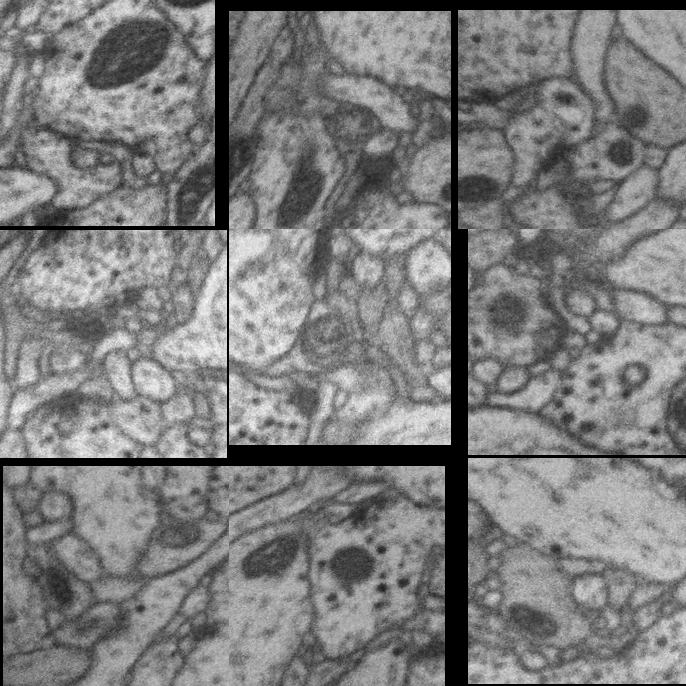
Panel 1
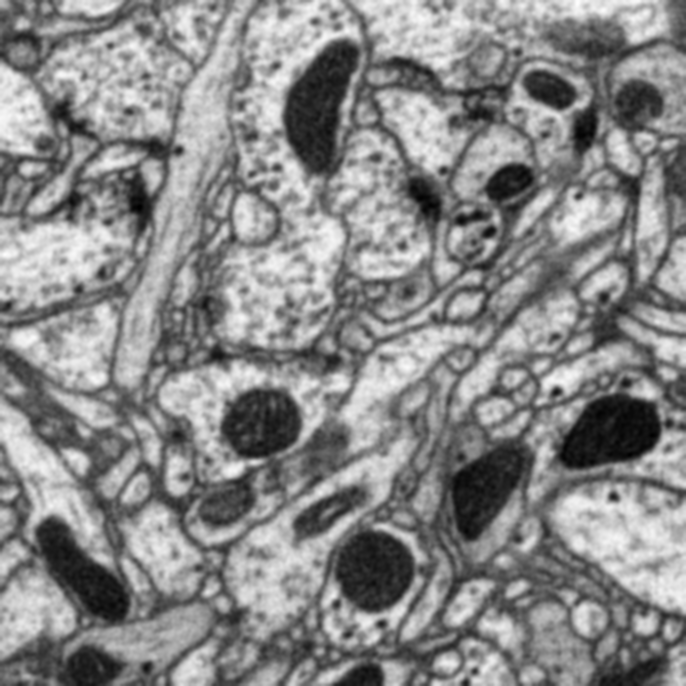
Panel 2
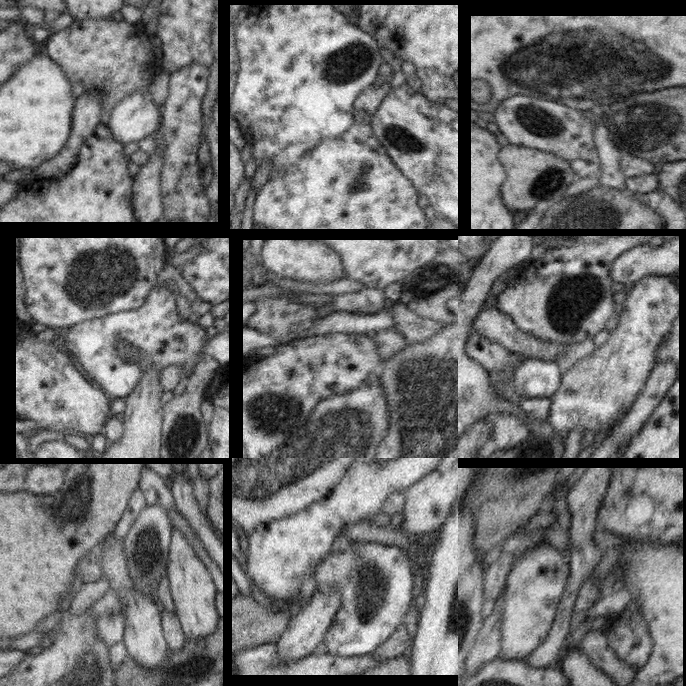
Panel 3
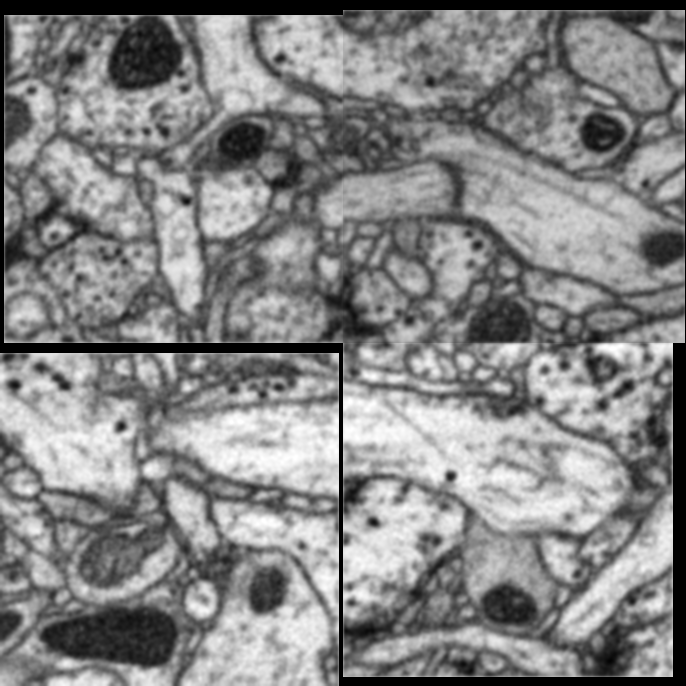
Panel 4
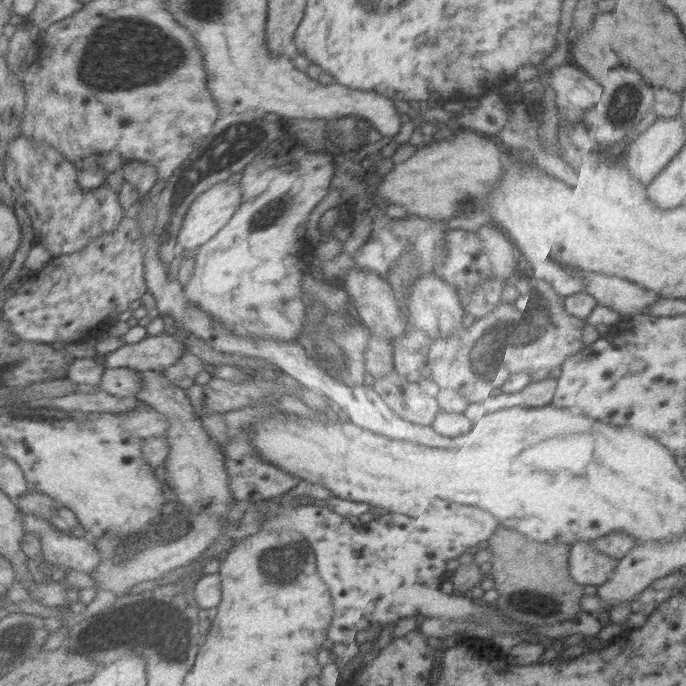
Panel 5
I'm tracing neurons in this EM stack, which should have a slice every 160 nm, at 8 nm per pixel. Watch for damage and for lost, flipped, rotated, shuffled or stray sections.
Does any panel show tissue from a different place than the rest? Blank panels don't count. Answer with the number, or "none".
none

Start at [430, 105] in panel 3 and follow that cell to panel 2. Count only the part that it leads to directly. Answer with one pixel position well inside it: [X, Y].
[432, 130]

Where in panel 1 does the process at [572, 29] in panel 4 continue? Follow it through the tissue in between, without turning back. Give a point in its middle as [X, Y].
[649, 104]

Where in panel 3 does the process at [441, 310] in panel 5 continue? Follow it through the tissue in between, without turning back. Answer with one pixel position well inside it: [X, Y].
[492, 323]

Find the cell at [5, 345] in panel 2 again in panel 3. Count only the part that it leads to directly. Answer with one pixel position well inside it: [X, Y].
[111, 350]

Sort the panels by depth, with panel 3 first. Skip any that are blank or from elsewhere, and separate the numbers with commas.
3, 2, 1, 5, 4

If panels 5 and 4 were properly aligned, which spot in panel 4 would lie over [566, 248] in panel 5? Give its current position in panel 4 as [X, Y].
[545, 262]

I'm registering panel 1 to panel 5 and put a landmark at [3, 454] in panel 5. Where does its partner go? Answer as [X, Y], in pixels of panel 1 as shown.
[16, 438]

